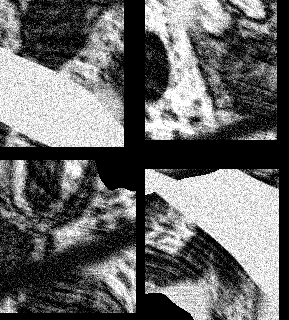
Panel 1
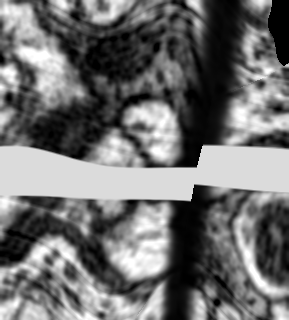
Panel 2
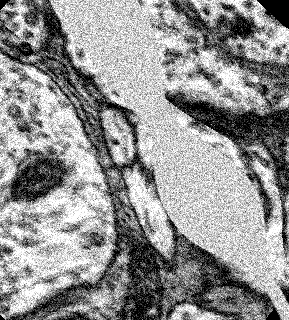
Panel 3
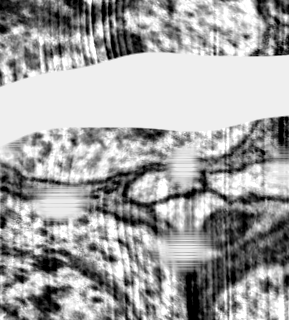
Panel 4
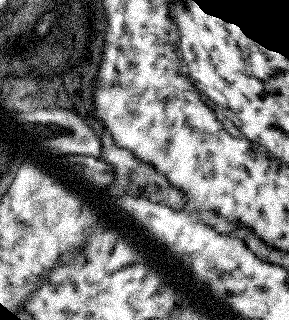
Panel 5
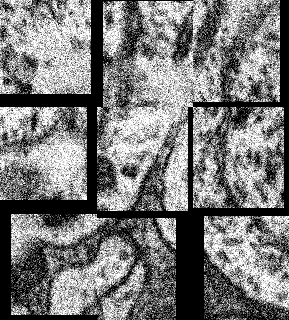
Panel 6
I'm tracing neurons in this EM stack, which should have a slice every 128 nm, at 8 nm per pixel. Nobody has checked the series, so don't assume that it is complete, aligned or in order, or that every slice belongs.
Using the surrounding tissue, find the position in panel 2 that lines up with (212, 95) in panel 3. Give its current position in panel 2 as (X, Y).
(91, 151)

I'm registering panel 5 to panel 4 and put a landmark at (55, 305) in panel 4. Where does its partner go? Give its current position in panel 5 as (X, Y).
(263, 82)

